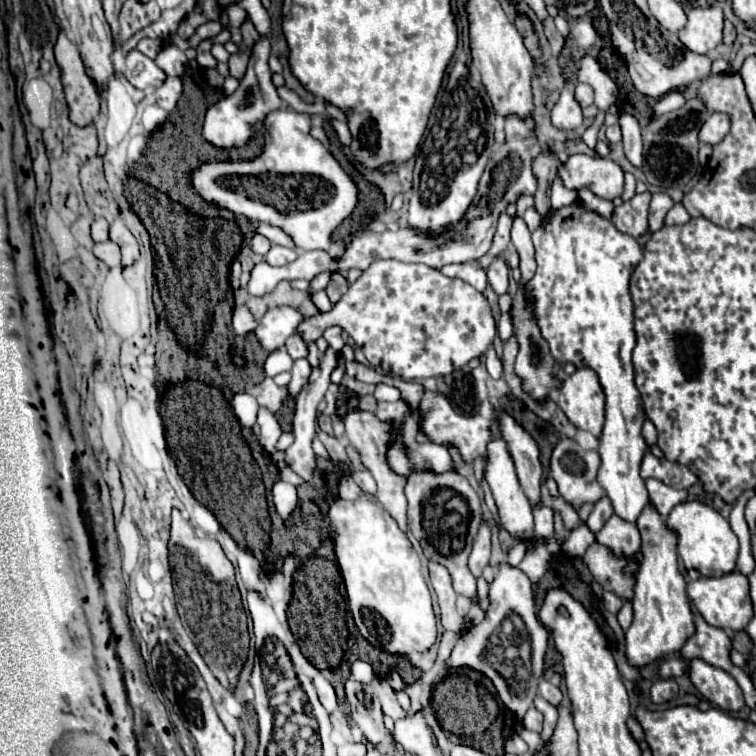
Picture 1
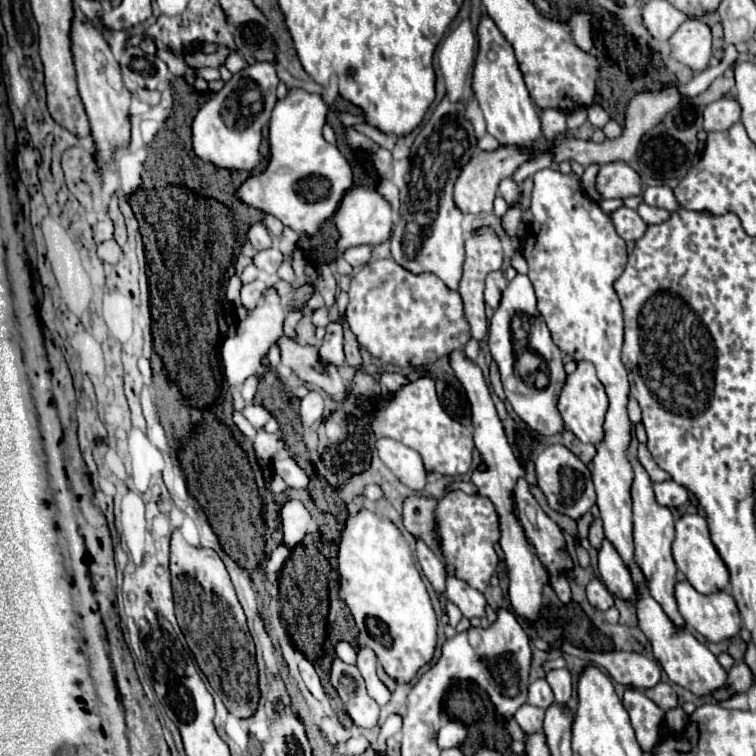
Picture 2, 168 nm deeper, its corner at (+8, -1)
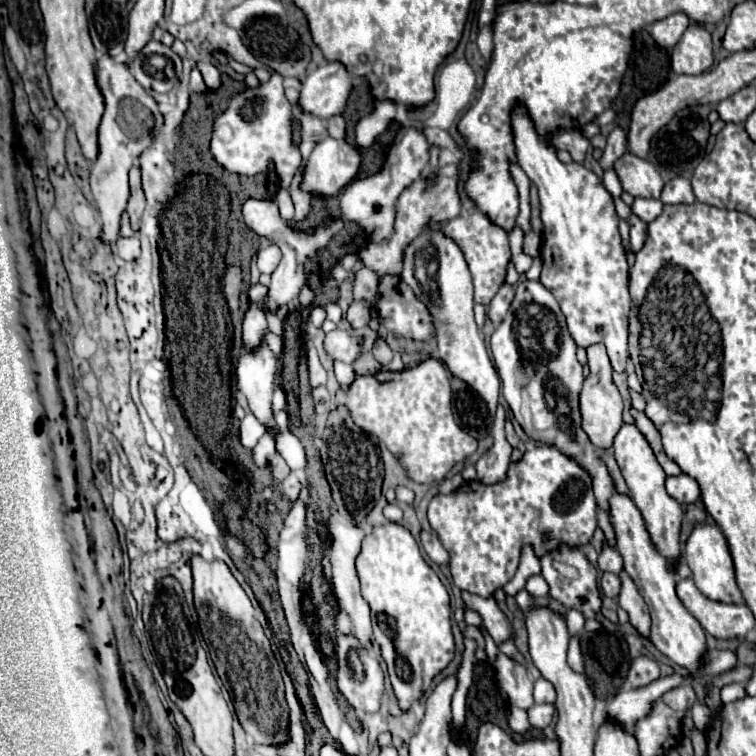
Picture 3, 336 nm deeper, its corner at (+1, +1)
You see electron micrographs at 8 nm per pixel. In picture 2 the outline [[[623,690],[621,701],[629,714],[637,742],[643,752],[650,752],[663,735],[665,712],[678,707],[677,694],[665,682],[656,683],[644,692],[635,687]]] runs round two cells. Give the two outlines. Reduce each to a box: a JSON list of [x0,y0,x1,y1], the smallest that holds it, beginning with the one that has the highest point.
[[644,682,678,711],[622,688,665,752]]

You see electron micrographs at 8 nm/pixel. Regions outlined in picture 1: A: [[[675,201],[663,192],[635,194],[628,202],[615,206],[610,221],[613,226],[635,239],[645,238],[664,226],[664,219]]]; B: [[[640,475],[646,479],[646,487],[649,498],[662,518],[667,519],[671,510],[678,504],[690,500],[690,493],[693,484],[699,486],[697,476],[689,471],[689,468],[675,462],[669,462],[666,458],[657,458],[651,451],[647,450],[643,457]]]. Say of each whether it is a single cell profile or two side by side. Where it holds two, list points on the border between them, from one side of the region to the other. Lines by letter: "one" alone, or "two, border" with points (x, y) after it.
A: two, border (652, 193), (647, 214), (650, 232)
B: two, border (646, 479), (648, 477), (655, 477), (673, 487), (687, 488), (689, 490)

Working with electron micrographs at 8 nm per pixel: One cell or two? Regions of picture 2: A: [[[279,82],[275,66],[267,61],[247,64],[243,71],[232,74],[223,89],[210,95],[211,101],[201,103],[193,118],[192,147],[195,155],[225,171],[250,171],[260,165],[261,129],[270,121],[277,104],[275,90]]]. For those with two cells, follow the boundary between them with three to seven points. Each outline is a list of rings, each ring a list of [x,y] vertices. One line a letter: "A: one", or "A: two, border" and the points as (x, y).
A: one

